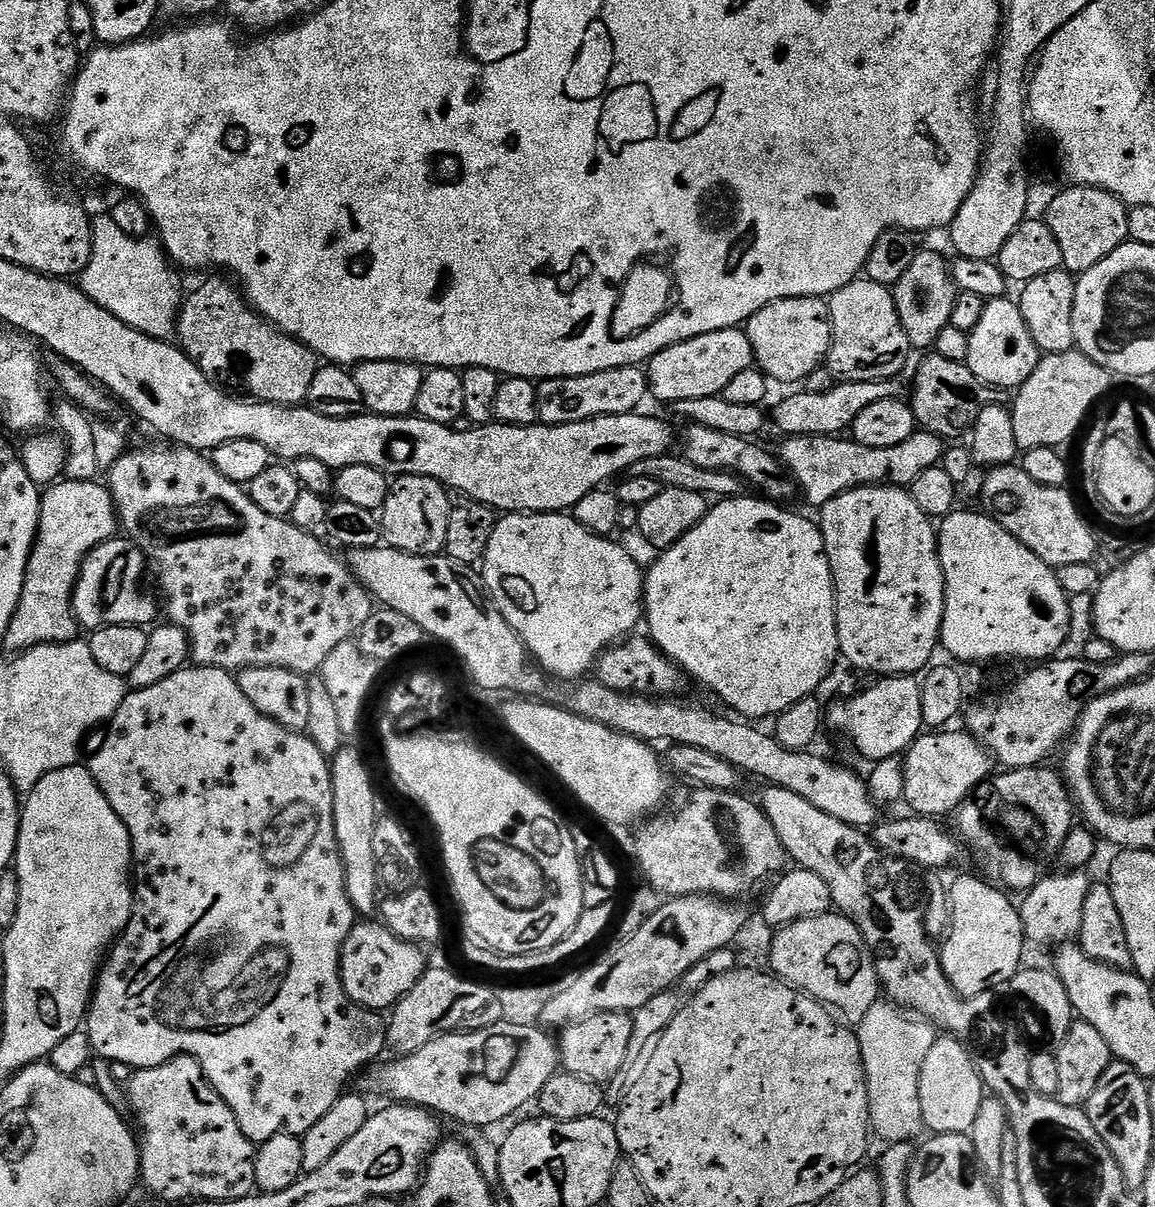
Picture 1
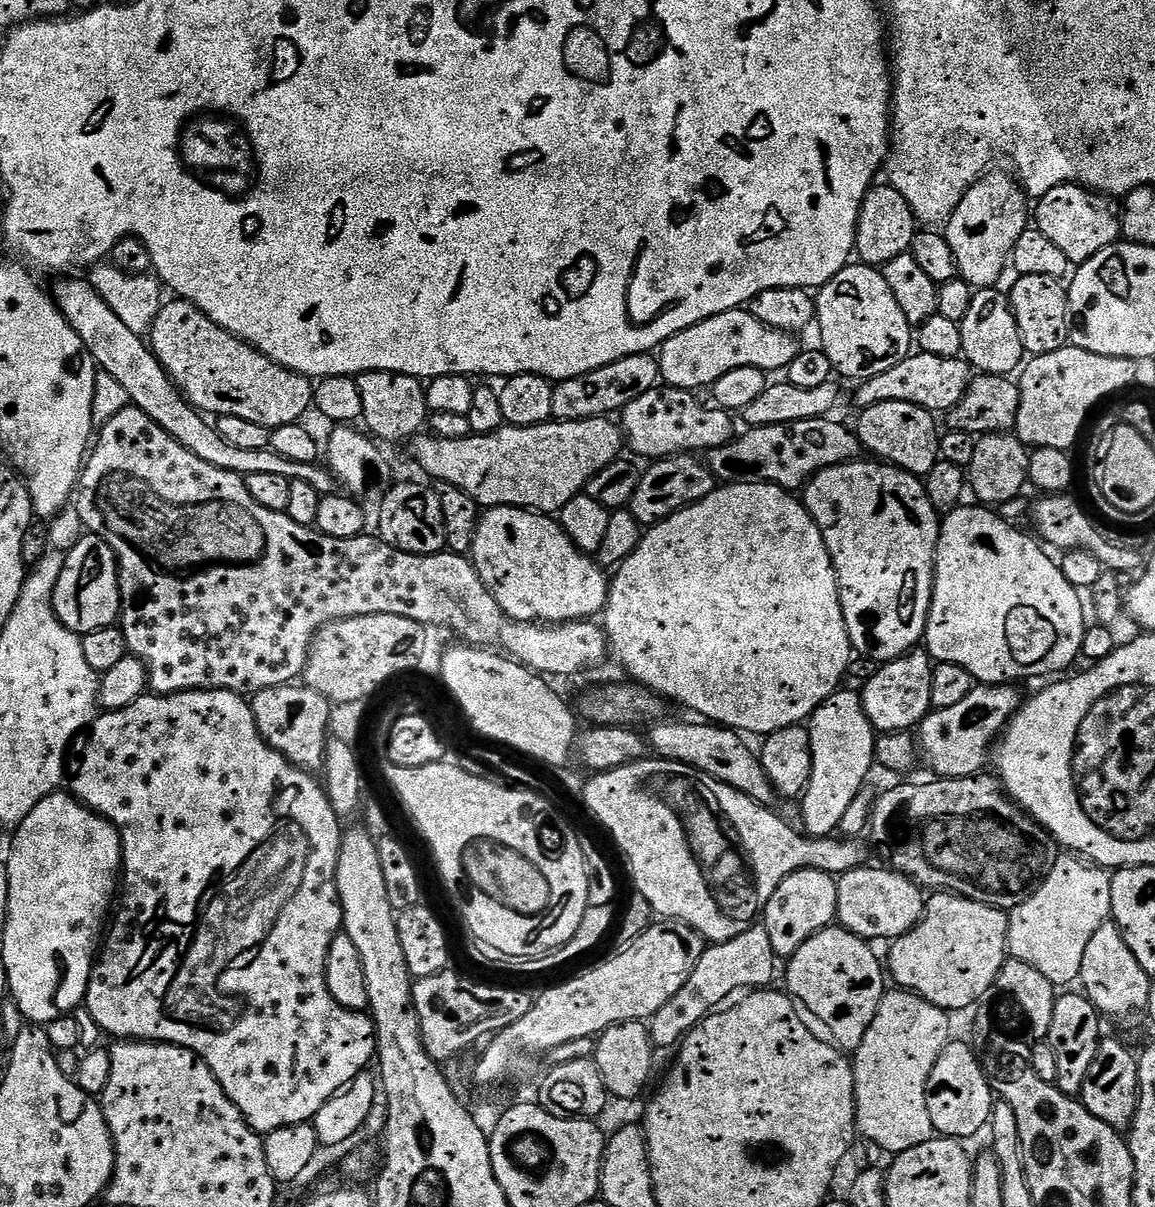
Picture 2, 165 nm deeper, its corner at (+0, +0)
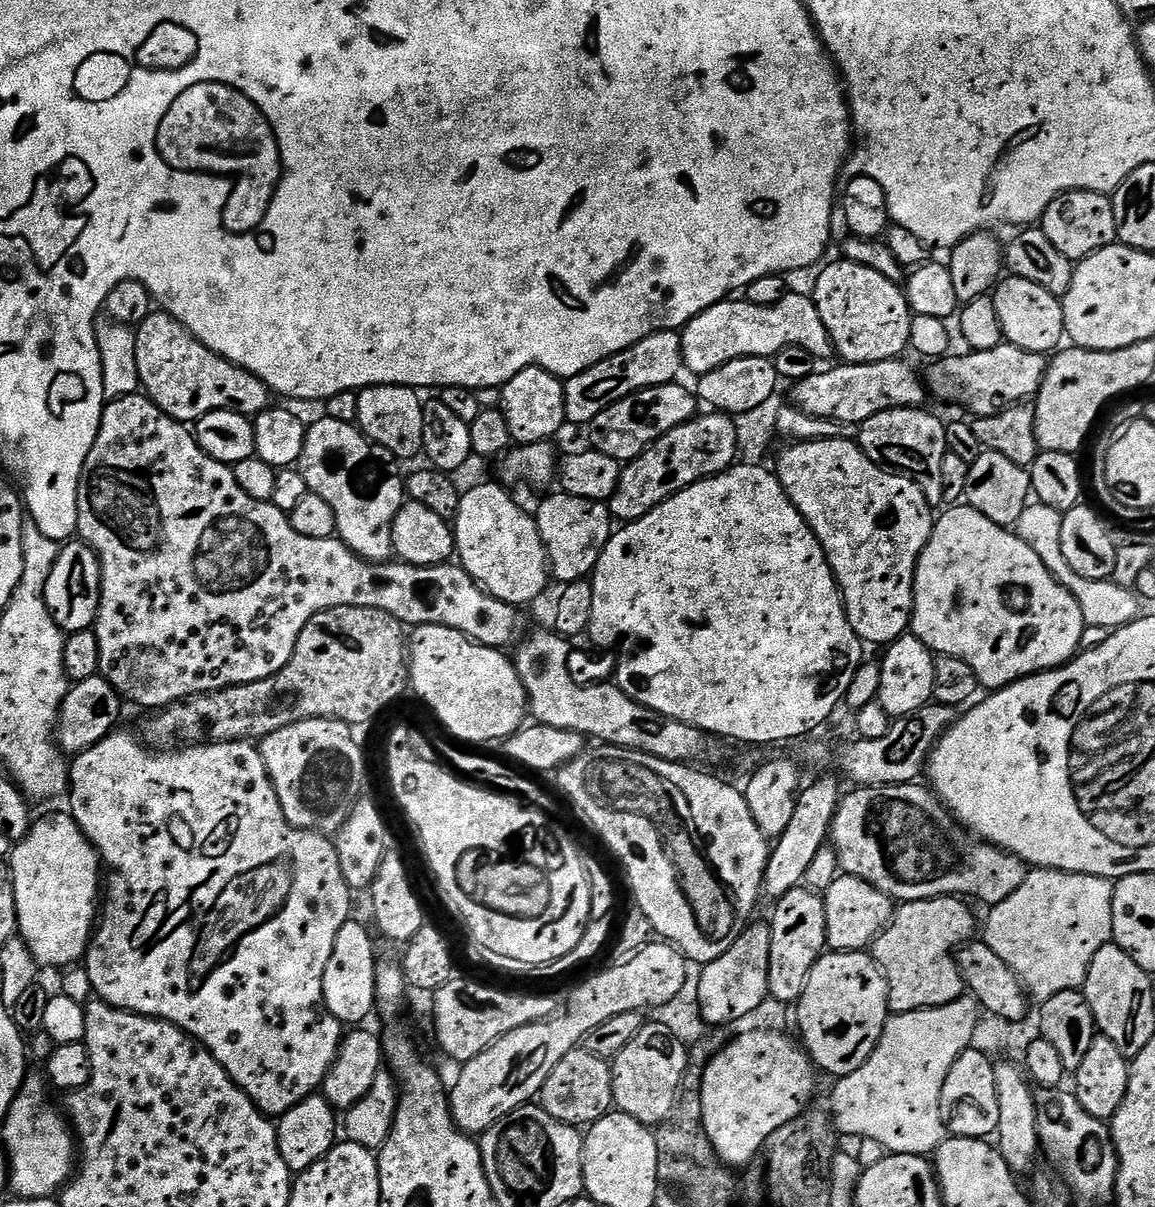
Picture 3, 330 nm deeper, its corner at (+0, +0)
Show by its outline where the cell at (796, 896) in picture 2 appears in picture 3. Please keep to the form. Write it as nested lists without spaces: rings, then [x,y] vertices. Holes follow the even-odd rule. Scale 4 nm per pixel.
[[[807,886],[790,890],[775,901],[776,909],[770,919],[770,960],[769,992],[773,1001],[783,1006],[795,1005],[802,990],[806,990],[806,978],[814,970],[814,962],[824,955],[828,948],[826,942],[826,906],[824,897]]]

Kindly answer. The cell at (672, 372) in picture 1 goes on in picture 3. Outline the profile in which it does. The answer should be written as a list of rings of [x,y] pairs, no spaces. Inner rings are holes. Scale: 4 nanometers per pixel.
[[[796,290],[789,291],[787,296],[770,306],[754,306],[747,298],[729,298],[718,302],[684,327],[680,332],[680,341],[685,369],[689,373],[692,371],[696,378],[738,358],[774,358],[791,344],[810,350],[810,354],[814,354],[820,362],[828,362],[824,360],[834,356],[832,339],[826,330],[826,322],[822,322],[822,314],[818,314],[816,303],[811,295],[804,293],[803,296]]]

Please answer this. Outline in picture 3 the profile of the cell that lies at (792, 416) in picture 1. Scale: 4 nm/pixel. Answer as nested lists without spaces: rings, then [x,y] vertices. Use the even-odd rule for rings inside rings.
[[[1001,342],[990,350],[965,351],[965,356],[949,354],[933,363],[926,372],[927,387],[944,400],[957,400],[972,411],[973,417],[992,416],[1010,404],[1031,401],[1039,392],[1048,372],[1049,357]]]

